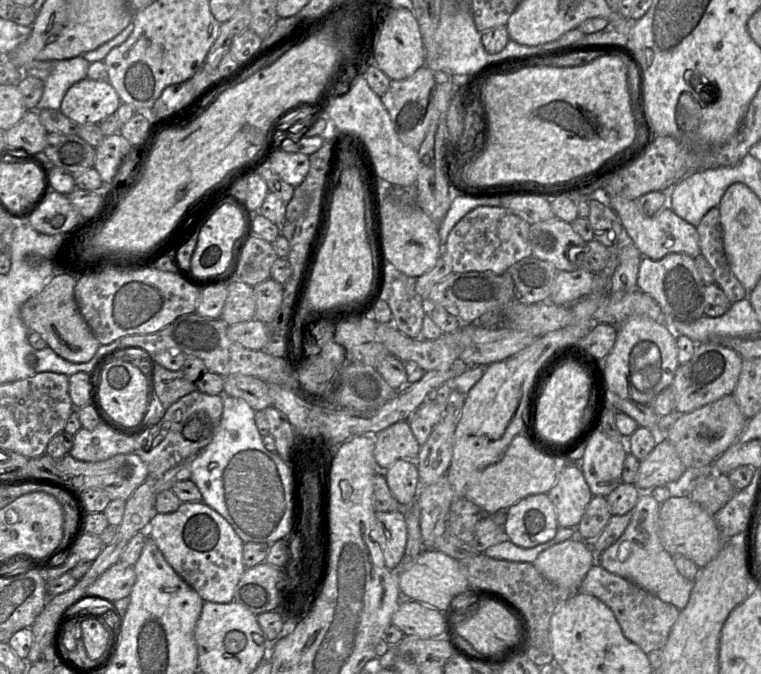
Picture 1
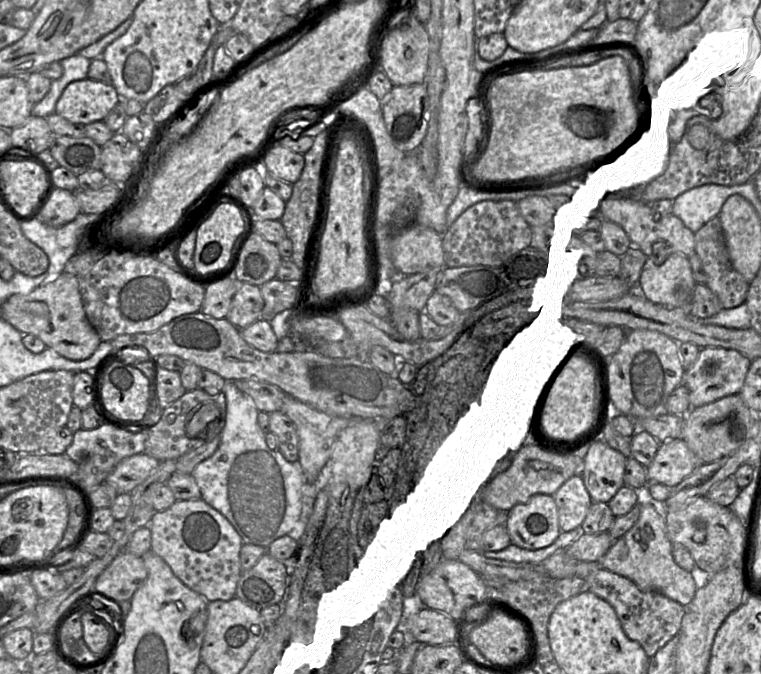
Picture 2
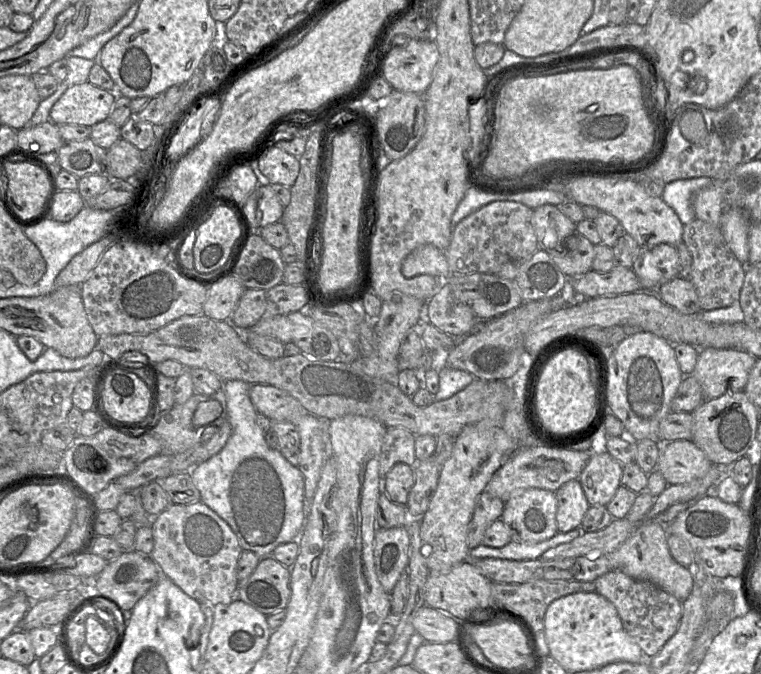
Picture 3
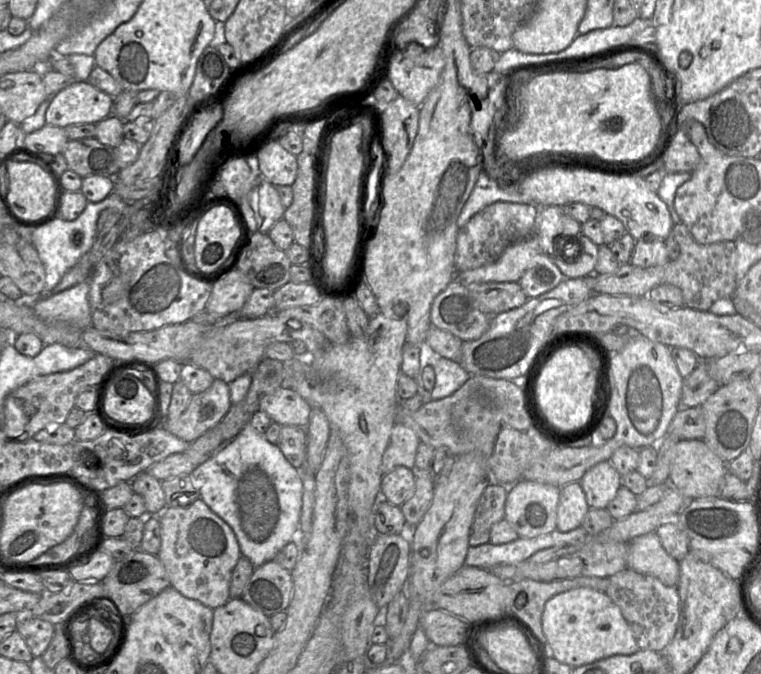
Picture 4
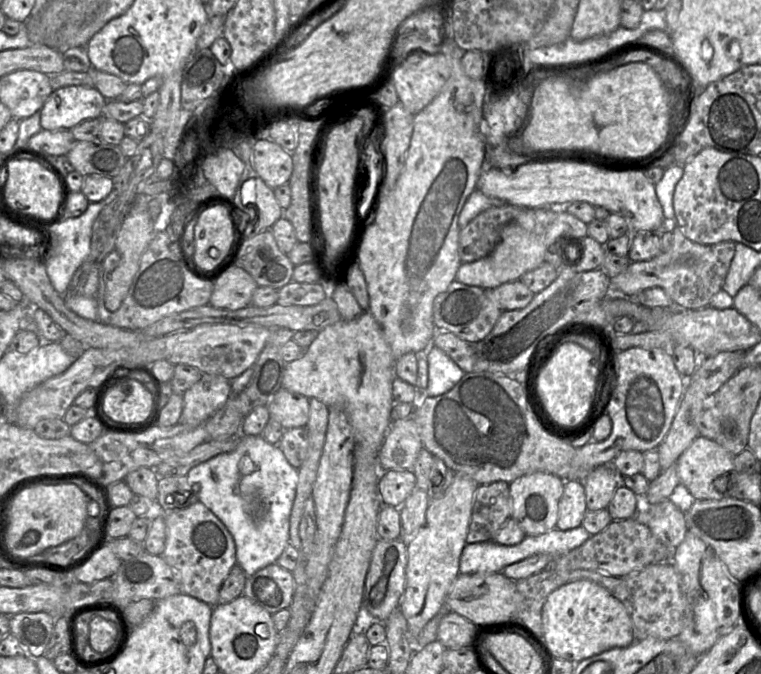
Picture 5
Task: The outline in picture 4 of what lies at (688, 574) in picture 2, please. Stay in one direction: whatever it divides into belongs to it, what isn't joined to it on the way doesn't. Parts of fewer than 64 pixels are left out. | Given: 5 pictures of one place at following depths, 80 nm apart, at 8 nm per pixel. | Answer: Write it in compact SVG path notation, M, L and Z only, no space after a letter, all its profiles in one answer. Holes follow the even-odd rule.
M655 532L638 536L628 543L627 567L678 589L679 562L666 552Z

